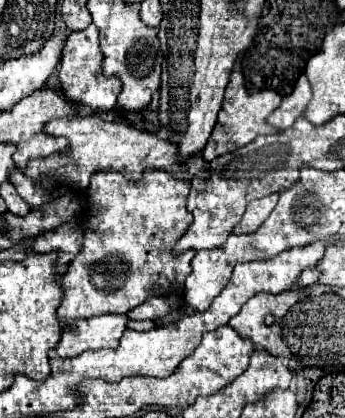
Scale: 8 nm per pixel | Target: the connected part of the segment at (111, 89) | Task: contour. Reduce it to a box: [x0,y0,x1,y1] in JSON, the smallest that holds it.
[60,25,122,113]

